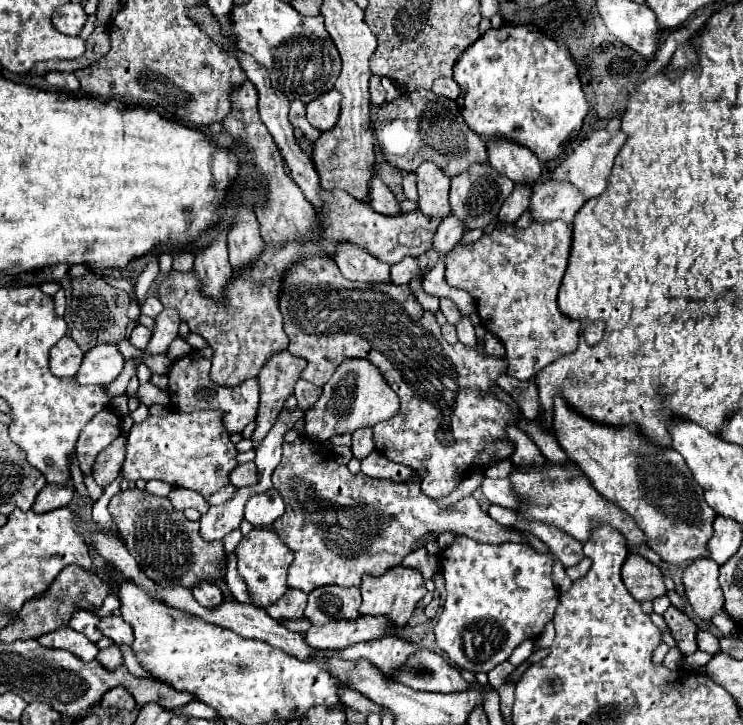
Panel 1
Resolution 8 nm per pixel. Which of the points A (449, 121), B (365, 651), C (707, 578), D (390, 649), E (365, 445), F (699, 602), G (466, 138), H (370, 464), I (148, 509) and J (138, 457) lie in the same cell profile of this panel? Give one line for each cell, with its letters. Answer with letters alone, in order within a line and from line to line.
A G
B D
C F
E
H
I
J

